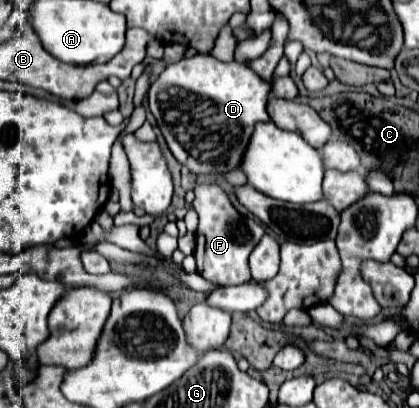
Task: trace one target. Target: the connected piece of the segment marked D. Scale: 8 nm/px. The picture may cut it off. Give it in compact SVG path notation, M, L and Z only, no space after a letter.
M193 55L167 65L157 75L157 79L151 83L147 93L147 107L153 113L157 127L161 129L167 141L169 151L175 155L175 159L181 165L187 165L189 171L193 173L213 173L213 171L225 173L239 167L255 123L269 121L267 115L269 91L271 85L243 63L237 61L225 63L211 55Z

